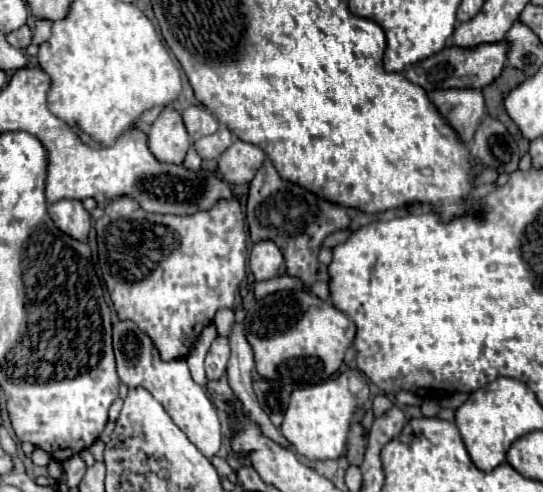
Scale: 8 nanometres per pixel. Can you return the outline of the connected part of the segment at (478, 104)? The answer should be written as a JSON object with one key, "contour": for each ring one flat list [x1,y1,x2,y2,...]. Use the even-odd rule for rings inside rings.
{"contour":[[440,89,428,93,442,117,458,131,464,143,470,143,476,127,486,115,484,97,480,89]]}

